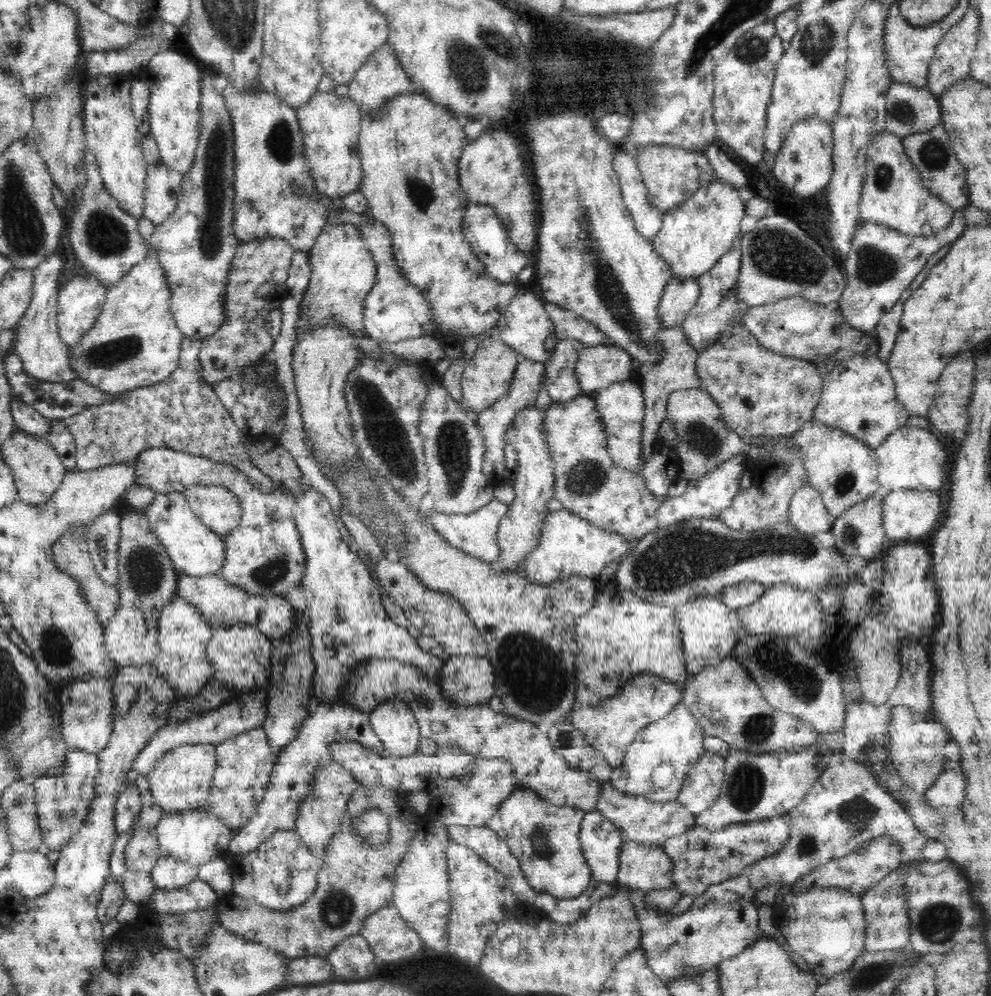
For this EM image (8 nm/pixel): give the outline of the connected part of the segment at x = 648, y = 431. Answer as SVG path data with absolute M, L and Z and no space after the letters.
M677 323L674 326L665 327L658 333L657 337L665 350L665 357L643 375L642 385L645 398L645 417L644 428L642 428L642 455L644 456L644 462L652 457L655 446L655 431L658 431L660 424L666 420L667 402L670 394L680 389L704 389L705 391L696 370L698 351L686 343L683 332L683 325Z

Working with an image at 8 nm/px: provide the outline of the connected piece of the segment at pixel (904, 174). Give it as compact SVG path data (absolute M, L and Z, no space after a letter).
M888 132L874 136L867 152L867 173L859 204L861 223L886 225L905 235L928 236L947 228L954 212L955 208L926 188L920 171L906 154L902 138Z

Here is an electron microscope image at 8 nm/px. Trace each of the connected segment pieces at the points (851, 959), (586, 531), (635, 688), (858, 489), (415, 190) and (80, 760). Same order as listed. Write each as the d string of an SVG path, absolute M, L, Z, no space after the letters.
M814 887L800 893L788 892L774 910L774 923L790 950L801 956L815 974L840 975L850 971L865 950L867 922L861 895L842 888Z
M562 509L546 517L540 542L520 572L542 584L565 581L574 574L595 578L604 566L627 552L628 543L618 533L603 531L589 520Z
M652 673L631 676L622 685L618 695L612 696L602 704L578 705L570 712L569 721L583 732L586 742L597 748L612 770L617 770L623 763L627 748L634 742L635 736L654 720L664 718L674 704L683 700L679 684L666 681Z
M813 419L802 425L791 439L802 453L800 459L804 461L809 486L822 496L833 521L847 508L882 491L877 482L878 462L875 450L864 441Z
M418 91L404 92L404 94L398 94L398 96L390 98L390 100L386 100L386 104L380 108L376 108L376 110L368 110L366 113L362 112L358 142L363 168L363 177L359 190L362 191L362 194L366 197L369 204L368 212L372 214L374 220L382 222L388 227L391 238L393 239L395 259L403 270L403 273L412 284L415 284L425 293L425 297L433 308L435 324L437 324L437 326L435 326L435 332L433 332L432 335L438 338L442 336L442 334L457 334L457 336L465 336L466 339L470 338L470 336L476 336L476 334L493 335L495 331L493 327L497 324L498 320L501 319L502 313L510 306L518 290L516 289L515 282L502 284L490 277L490 275L486 273L484 265L480 263L480 259L472 252L470 245L466 243L464 235L462 235L462 220L465 216L464 212L466 207L470 203L459 183L459 160L464 147L467 145L463 121L454 117L452 112L446 110L446 107L442 107L434 103L434 101L430 101L426 95Z
M68 750L61 775L42 775L34 781L35 803L43 844L59 851L68 844L86 820L92 801L97 795L99 764L97 755L84 751Z

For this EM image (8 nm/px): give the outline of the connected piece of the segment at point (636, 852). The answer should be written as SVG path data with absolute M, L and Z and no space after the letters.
M626 840L620 853L616 883L630 889L650 891L675 887L673 862L662 845Z

